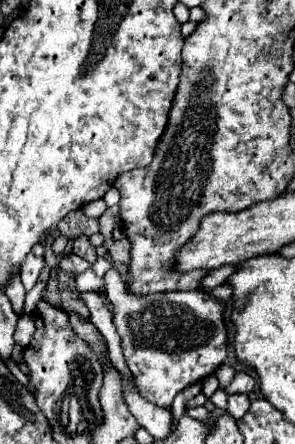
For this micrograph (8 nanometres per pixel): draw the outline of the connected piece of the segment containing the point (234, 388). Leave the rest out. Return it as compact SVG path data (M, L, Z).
M238 372L238 374L234 376L234 380L224 388L224 392L226 392L228 396L232 396L232 394L250 394L250 392L254 390L254 386L256 386L256 380L254 380L252 374L248 374L248 372Z

